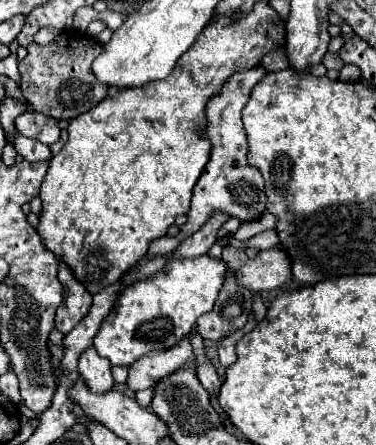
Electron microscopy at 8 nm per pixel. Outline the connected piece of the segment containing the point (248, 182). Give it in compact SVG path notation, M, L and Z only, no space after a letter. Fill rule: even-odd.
M255 67L251 71L243 71L243 73L235 73L221 89L219 97L213 97L207 105L207 119L209 119L209 125L207 125L207 133L205 137L211 141L213 145L213 151L211 151L211 159L203 171L203 175L199 177L197 185L193 187L193 201L191 201L191 209L187 213L187 223L181 227L179 235L175 237L175 245L169 249L167 247L167 239L173 239L173 237L159 237L159 239L153 239L149 243L149 251L147 251L147 257L161 257L161 255L167 255L167 253L161 253L163 249L165 251L173 251L177 247L177 239L183 241L187 237L191 237L207 219L213 211L221 209L221 211L227 211L229 215L235 215L235 217L241 217L243 221L255 221L263 215L265 211L265 203L267 203L267 197L265 197L265 191L263 191L263 177L259 175L259 171L255 171L253 167L247 165L247 133L243 131L243 123L241 123L241 111L249 99L249 93L253 89L253 85L265 75L263 67Z

